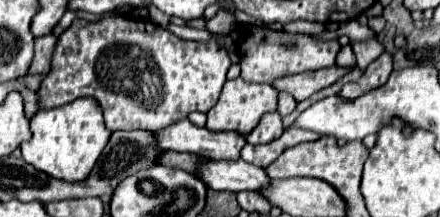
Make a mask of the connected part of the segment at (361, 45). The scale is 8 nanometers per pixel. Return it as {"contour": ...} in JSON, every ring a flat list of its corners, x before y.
{"contour":[[370,38,366,42,352,42,352,50,356,54,356,66,360,70,366,70,382,52,382,44,378,44,376,38]]}

